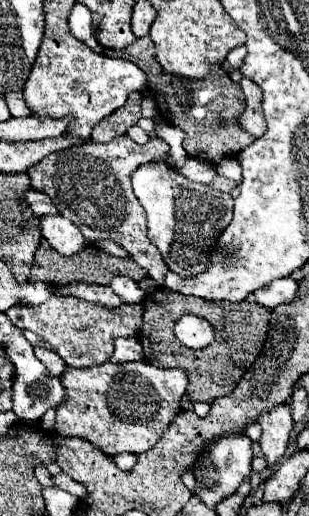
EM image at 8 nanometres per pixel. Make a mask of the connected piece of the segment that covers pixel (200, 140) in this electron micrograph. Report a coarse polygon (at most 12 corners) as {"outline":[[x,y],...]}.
{"outline":[[147,35],[109,57],[149,79],[159,115],[191,157],[215,167],[255,137],[237,123],[243,91],[221,67],[205,79],[161,71]]}

